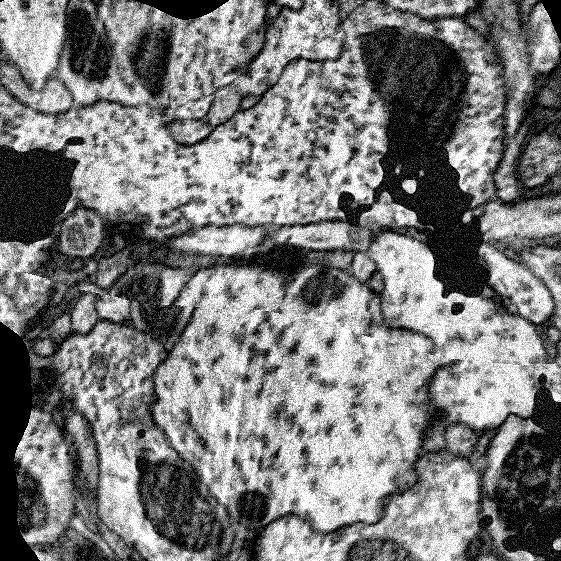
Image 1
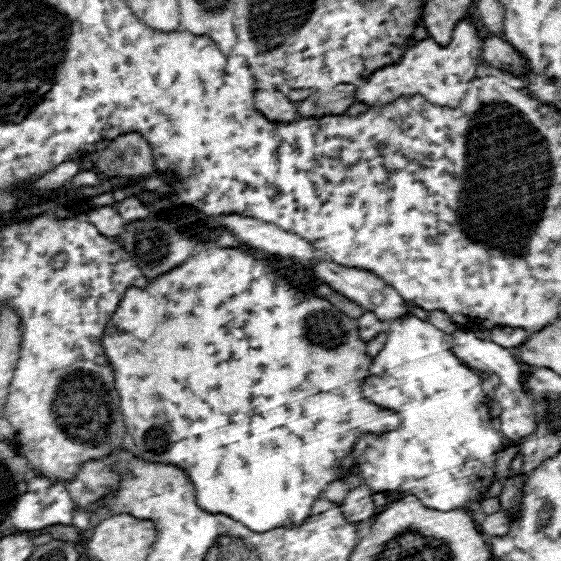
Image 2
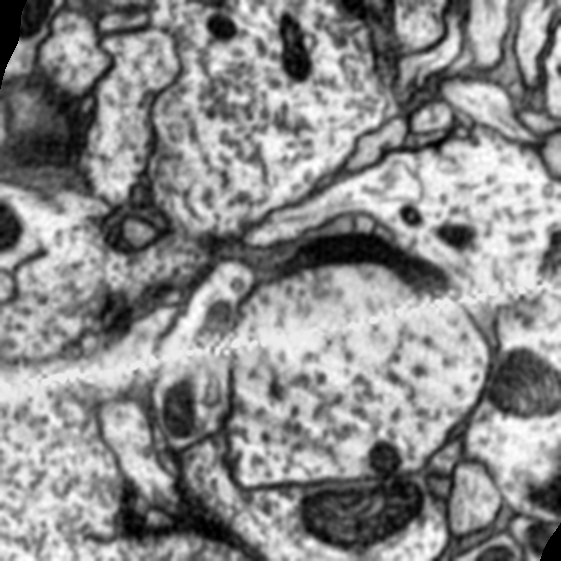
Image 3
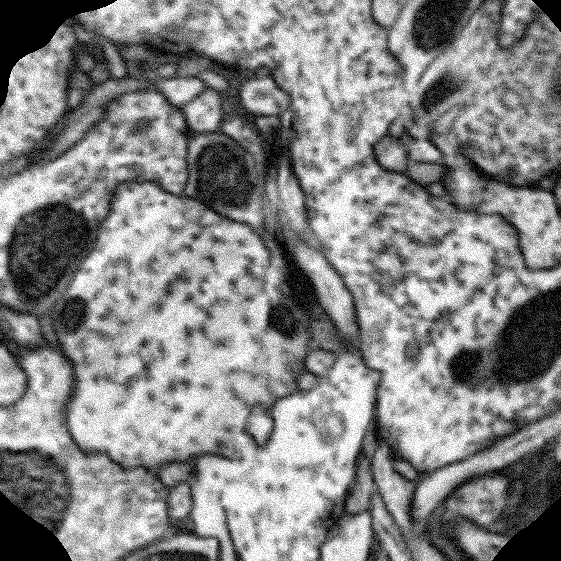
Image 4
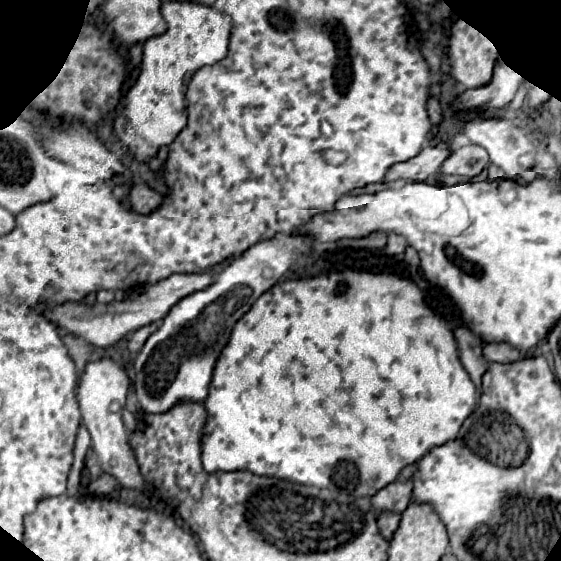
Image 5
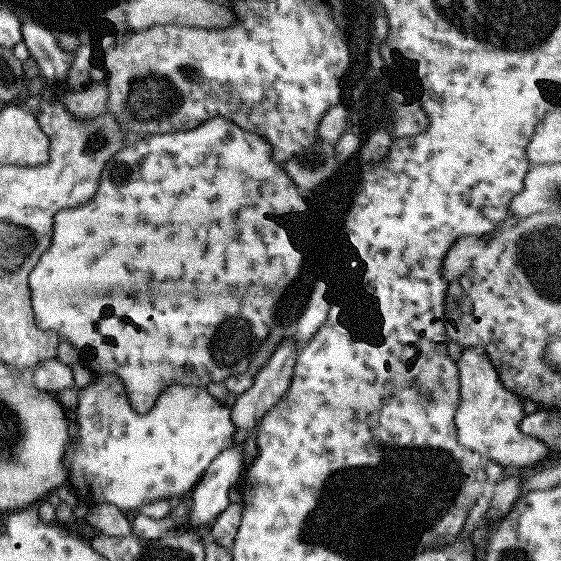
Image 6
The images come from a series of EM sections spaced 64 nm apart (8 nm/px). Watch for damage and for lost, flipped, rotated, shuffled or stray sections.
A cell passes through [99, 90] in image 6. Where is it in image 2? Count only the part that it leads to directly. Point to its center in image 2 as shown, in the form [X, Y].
[95, 480]

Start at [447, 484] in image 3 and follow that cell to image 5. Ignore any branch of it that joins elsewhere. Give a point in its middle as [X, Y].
[388, 524]

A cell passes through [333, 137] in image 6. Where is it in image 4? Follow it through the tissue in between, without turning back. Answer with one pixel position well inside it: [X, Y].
[203, 112]

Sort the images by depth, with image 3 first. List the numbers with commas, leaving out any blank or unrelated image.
3, 5, 4, 1, 2, 6

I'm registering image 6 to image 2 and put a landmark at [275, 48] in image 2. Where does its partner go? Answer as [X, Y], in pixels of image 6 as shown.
[512, 258]

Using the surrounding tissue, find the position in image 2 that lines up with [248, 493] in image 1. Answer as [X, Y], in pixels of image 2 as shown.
[157, 428]

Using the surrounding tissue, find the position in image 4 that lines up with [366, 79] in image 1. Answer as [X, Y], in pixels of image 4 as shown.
[511, 303]

